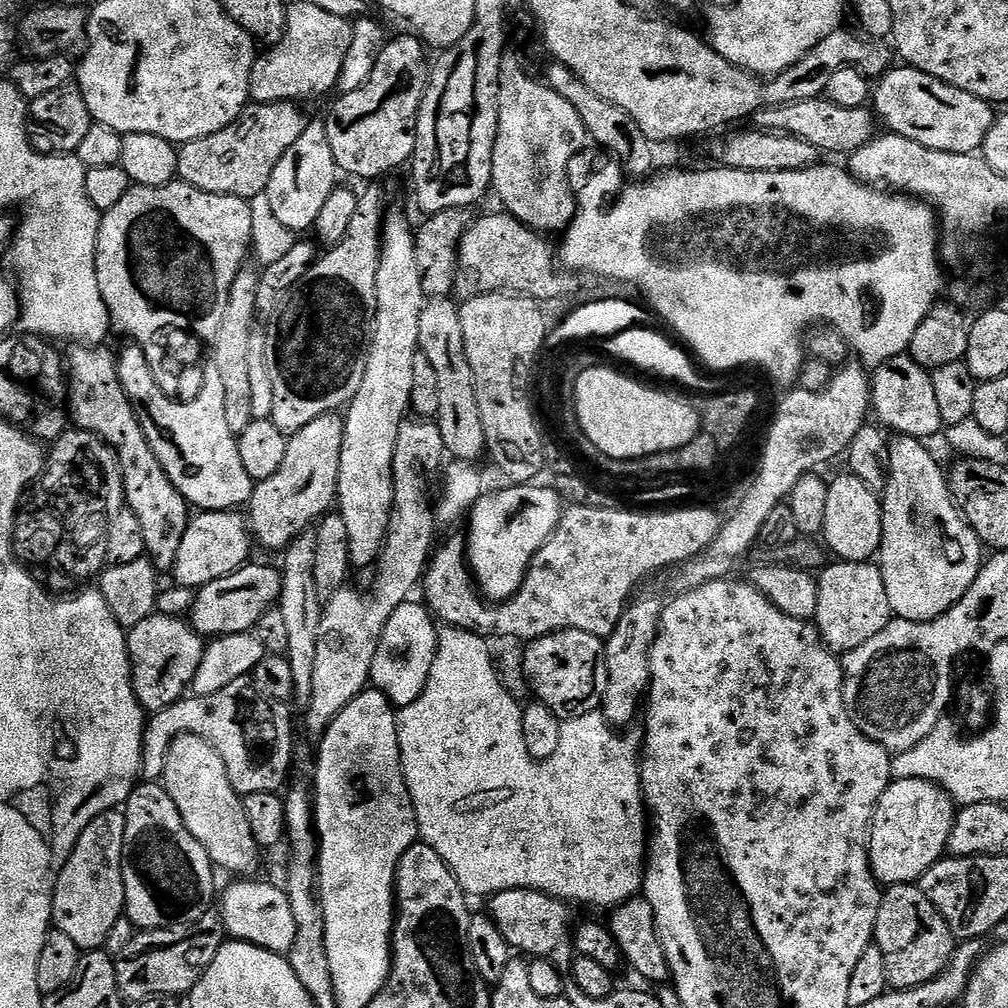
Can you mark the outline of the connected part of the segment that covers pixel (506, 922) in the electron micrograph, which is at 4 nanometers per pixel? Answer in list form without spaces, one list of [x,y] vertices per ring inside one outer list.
[[[519,888],[518,890],[502,890],[495,892],[487,901],[487,915],[491,917],[493,923],[496,924],[498,930],[502,932],[502,938],[506,938],[509,949],[516,948],[528,958],[538,960],[548,960],[562,974],[567,973],[572,967],[574,959],[574,949],[572,947],[572,929],[574,927],[574,919],[568,911],[569,905],[563,900],[556,900],[553,896],[547,896],[544,892],[538,890],[526,890]]]

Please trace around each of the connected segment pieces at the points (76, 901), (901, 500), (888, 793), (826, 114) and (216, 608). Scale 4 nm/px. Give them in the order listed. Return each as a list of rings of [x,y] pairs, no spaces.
[[[120,810],[98,814],[82,830],[74,850],[56,878],[52,895],[52,924],[55,931],[68,935],[81,950],[104,948],[114,922],[125,915],[122,882],[122,846],[126,834],[124,813]]]
[[[899,434],[891,437],[888,449],[890,450],[890,466],[888,467],[888,485],[884,487],[882,493],[882,503],[884,506],[884,517],[882,518],[882,542],[878,553],[878,563],[880,573],[886,582],[886,598],[890,598],[890,606],[892,607],[893,617],[901,620],[933,620],[938,618],[946,610],[953,608],[962,597],[966,594],[966,590],[970,590],[970,586],[974,582],[974,578],[978,578],[980,573],[980,565],[982,563],[982,545],[980,539],[976,536],[976,531],[968,525],[967,520],[952,501],[952,492],[948,488],[948,477],[945,469],[940,469],[940,464],[927,452],[925,445],[921,441],[915,440],[912,436],[901,436]]]
[[[893,779],[878,798],[868,838],[868,864],[881,885],[916,884],[947,853],[958,805],[934,780]]]
[[[826,98],[763,108],[758,110],[754,117],[757,129],[766,132],[782,132],[785,136],[802,138],[802,142],[810,142],[810,146],[817,148],[821,154],[828,154],[828,152],[851,154],[869,144],[874,138],[872,120],[874,124],[873,113],[867,107],[847,108],[838,106]]]
[[[255,562],[246,563],[238,570],[199,588],[190,609],[192,629],[205,638],[252,632],[258,618],[262,618],[266,610],[277,607],[281,590],[279,567],[271,568],[268,564]]]

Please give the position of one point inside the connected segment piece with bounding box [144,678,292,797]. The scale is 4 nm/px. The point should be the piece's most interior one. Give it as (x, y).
(252, 736)

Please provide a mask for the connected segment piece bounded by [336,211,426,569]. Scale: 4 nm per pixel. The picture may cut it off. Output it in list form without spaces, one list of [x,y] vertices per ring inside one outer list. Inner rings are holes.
[[[389,211],[380,233],[380,265],[376,283],[376,313],[368,338],[366,374],[358,394],[346,406],[342,456],[338,470],[338,514],[346,522],[350,538],[351,567],[371,569],[380,559],[394,502],[394,442],[398,430],[409,415],[414,390],[414,354],[420,350],[418,321],[426,297],[418,275],[418,258],[414,258],[416,234],[400,212]]]

